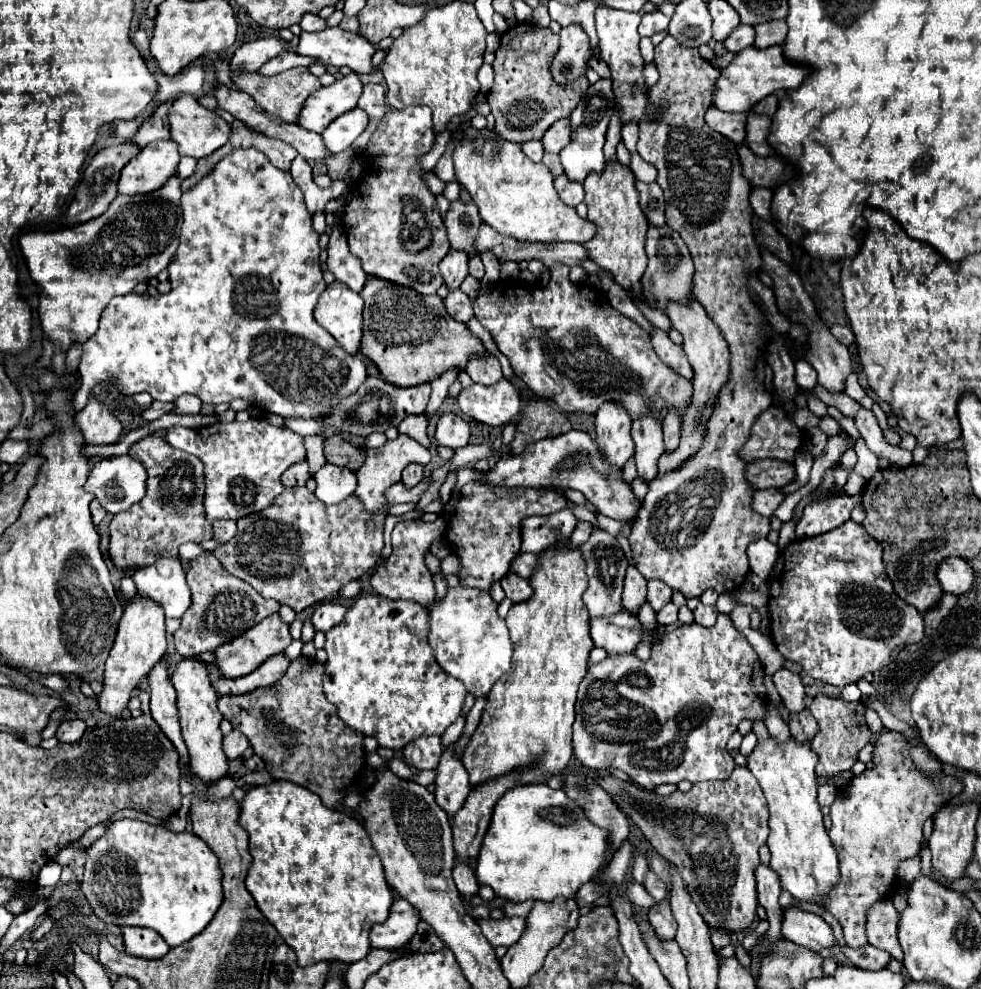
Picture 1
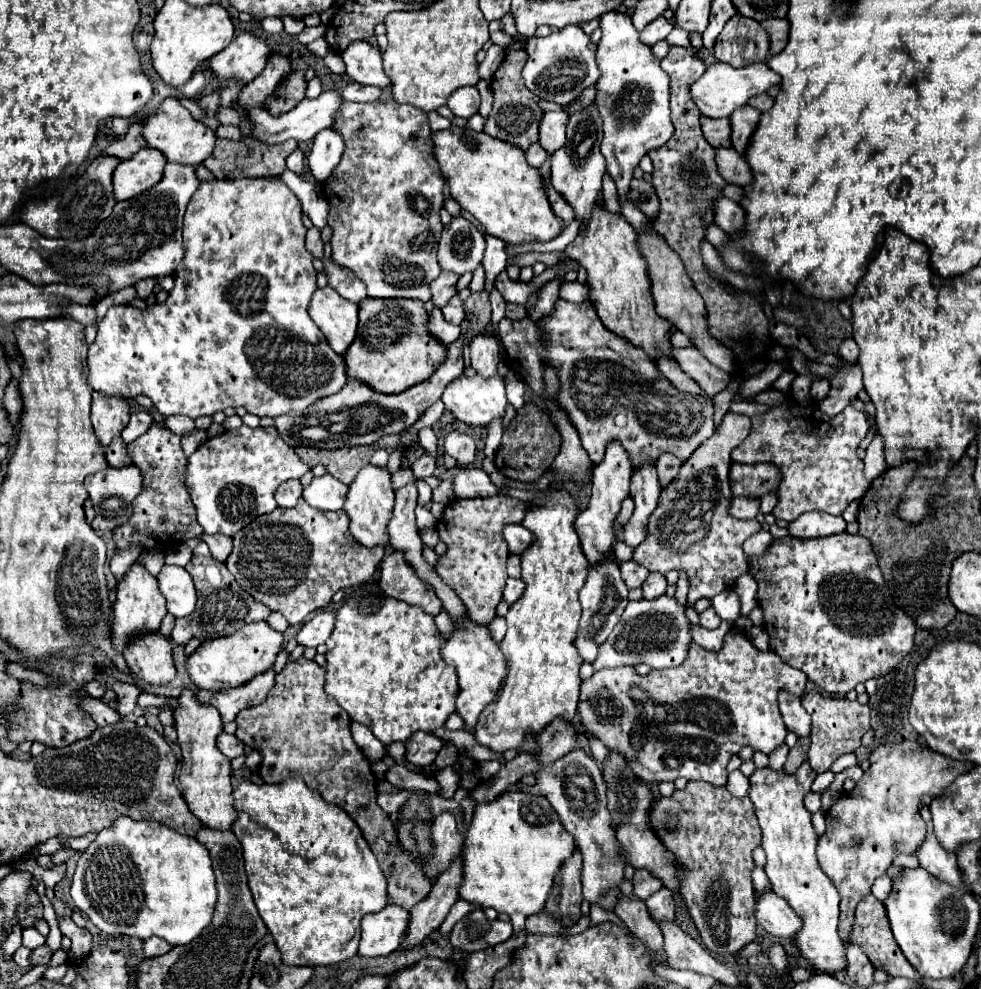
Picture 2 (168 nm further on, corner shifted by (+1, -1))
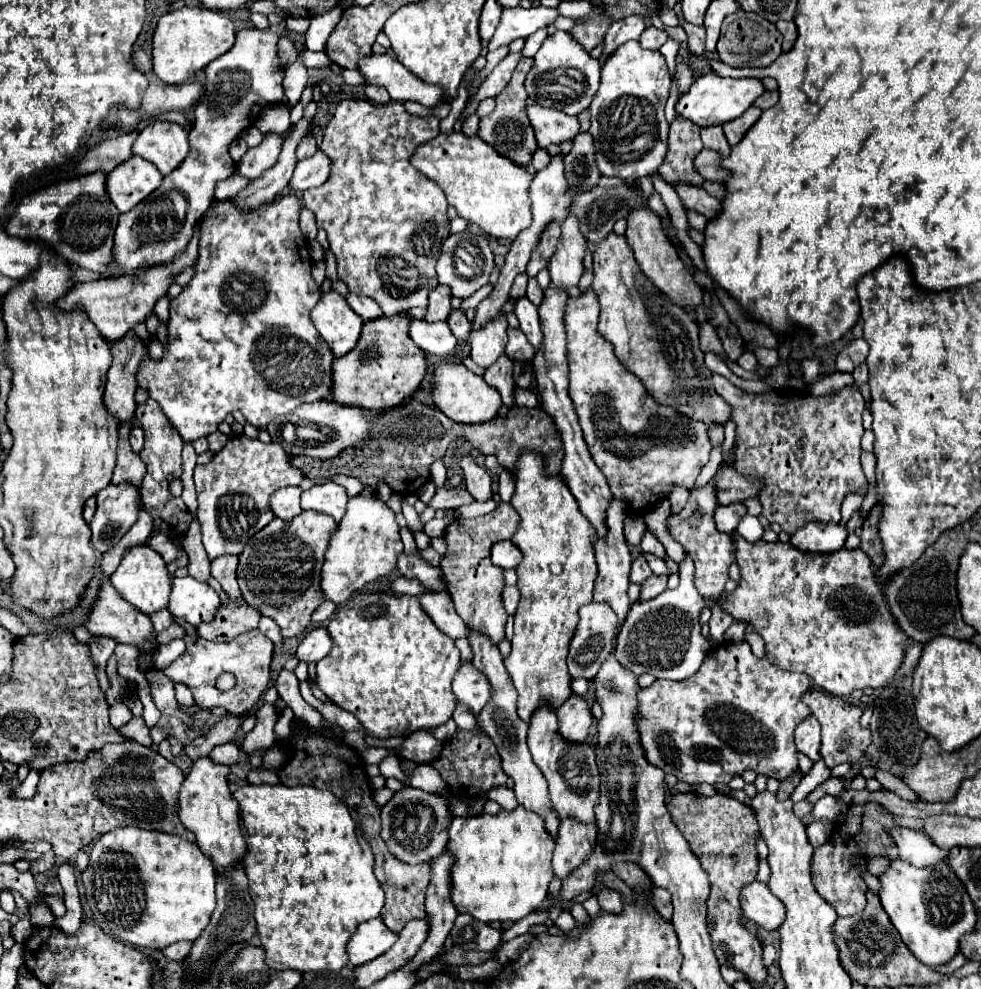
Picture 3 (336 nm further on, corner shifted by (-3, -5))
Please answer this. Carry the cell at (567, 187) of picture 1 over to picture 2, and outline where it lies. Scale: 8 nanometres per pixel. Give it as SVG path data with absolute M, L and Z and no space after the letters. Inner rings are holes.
M552 186L548 188L548 200L552 204L552 210L556 216L560 216L564 220L564 224L570 224L574 220L574 210L572 206L564 200L564 196L560 196L560 192L556 192Z

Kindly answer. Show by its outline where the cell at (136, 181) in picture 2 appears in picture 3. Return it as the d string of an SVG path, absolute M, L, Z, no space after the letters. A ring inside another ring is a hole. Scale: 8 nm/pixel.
M132 156L120 168L106 174L106 192L120 212L132 210L150 192L162 184L162 174L156 166L140 156Z

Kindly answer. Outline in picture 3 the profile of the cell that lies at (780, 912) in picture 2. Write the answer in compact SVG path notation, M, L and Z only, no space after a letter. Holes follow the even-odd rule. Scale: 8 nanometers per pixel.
M762 882L746 884L740 894L742 914L754 920L760 928L772 932L778 930L784 922L784 904L770 892L770 888Z

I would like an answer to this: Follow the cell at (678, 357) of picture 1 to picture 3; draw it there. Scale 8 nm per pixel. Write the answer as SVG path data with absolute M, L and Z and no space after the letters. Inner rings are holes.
M714 374L716 392L732 406L732 420L736 424L736 462L734 468L742 476L760 478L762 490L758 498L762 502L762 514L770 524L780 524L786 534L794 534L804 522L840 522L840 506L848 494L866 494L868 480L860 466L860 438L864 398L858 386L850 384L826 396L790 396L788 390L768 390L762 394L750 394L734 386L726 378Z

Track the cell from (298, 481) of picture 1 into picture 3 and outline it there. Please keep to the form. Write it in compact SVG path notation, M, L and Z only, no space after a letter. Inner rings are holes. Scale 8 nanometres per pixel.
M296 486L276 490L270 498L270 508L272 508L274 516L284 520L284 522L298 516L302 512L300 510L300 494L302 494L302 490L296 488Z

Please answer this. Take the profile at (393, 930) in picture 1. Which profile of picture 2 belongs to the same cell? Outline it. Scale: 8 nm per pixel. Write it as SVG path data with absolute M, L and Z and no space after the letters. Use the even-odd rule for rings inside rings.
M386 906L376 914L362 918L360 956L386 956L398 950L400 940L408 932L408 912L404 908Z

